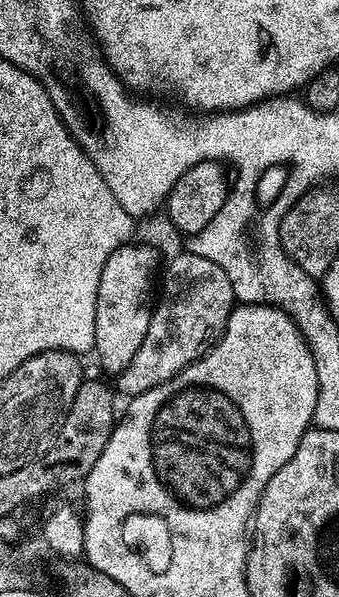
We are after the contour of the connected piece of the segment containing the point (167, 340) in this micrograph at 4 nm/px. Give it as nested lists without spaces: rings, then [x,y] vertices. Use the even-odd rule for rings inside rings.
[[[182,254],[168,265],[167,272],[166,267],[162,272],[163,296],[160,299],[158,296],[154,304],[149,333],[141,343],[137,357],[117,376],[120,396],[134,397],[169,381],[207,354],[227,332],[227,322],[237,300],[229,277],[225,277],[225,269],[209,261],[209,257]]]

